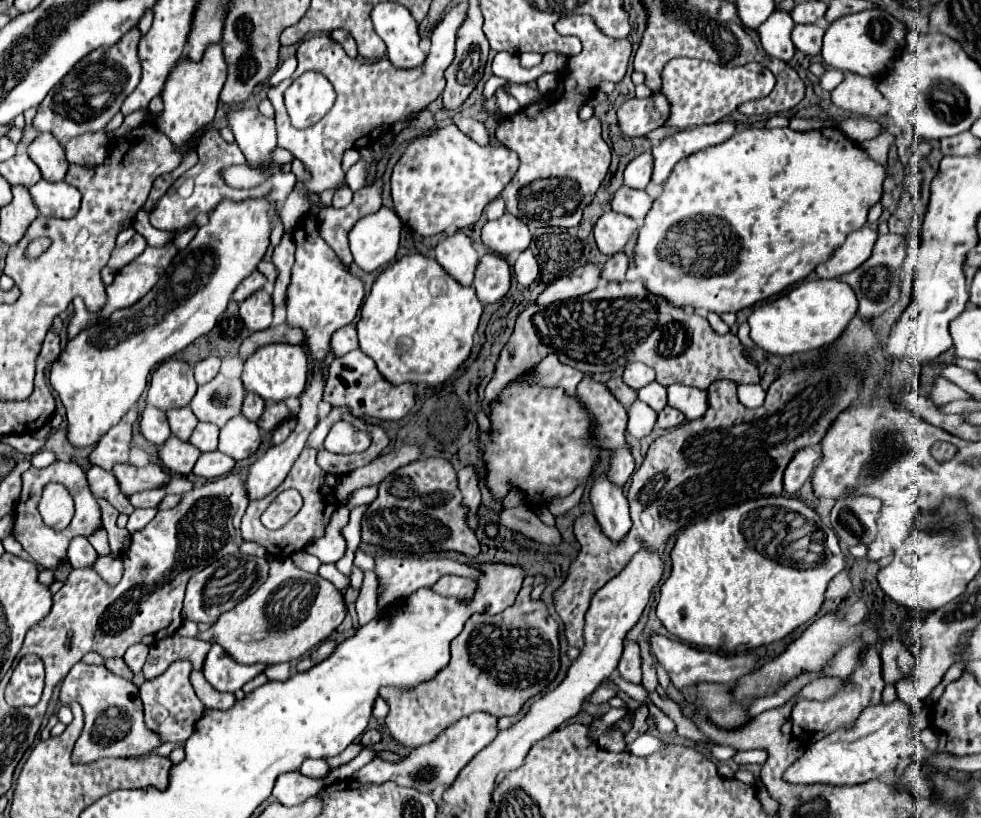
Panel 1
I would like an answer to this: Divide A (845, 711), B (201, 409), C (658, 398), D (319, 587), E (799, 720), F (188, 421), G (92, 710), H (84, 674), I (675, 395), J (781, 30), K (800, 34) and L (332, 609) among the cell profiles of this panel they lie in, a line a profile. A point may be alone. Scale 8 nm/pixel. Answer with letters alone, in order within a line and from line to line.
A E
B
C
D L
F
G H
I
J
K

